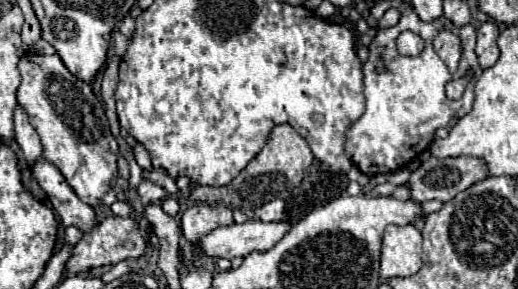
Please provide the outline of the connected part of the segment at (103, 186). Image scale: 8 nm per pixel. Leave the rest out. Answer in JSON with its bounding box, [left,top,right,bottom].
[17,54,117,208]

